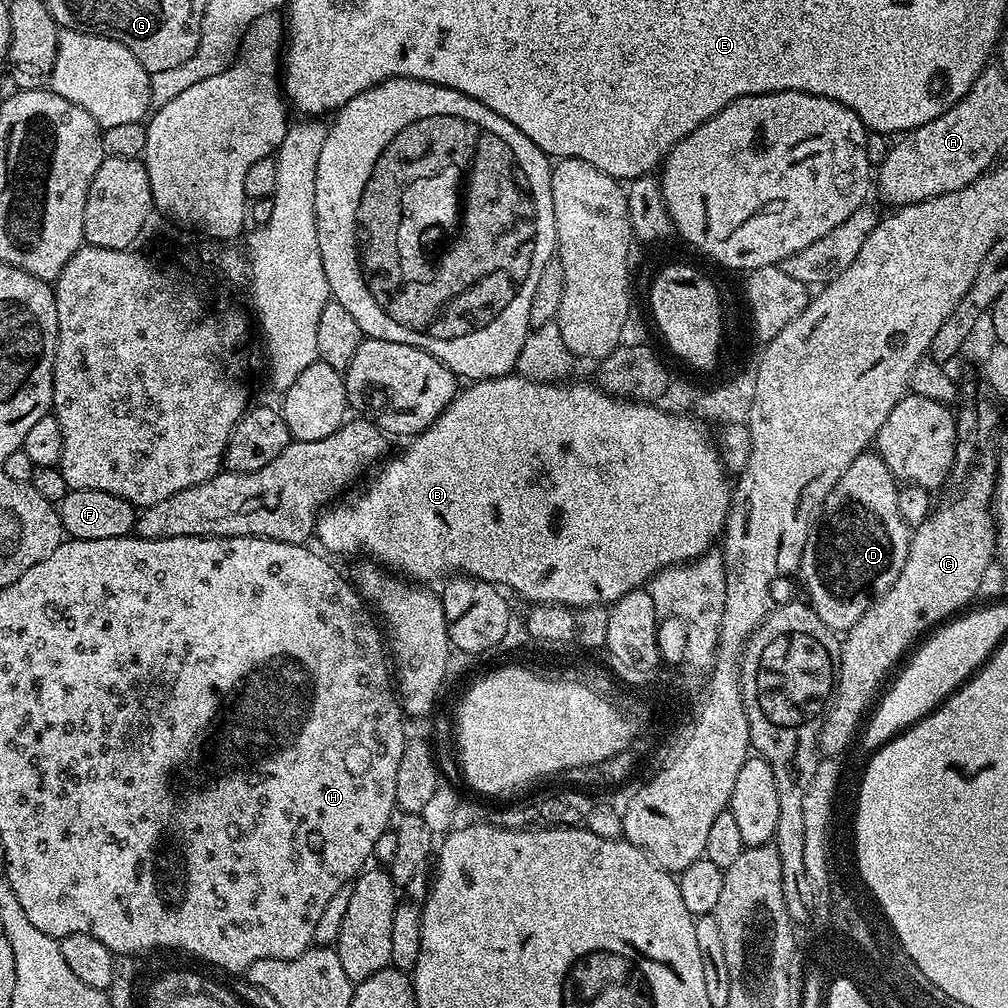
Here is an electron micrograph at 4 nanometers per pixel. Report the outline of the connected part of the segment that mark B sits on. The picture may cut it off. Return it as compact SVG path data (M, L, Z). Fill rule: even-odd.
M509 374L495 376L493 380L477 380L464 386L468 388L461 387L443 414L425 432L405 443L408 445L404 448L404 456L393 455L385 459L371 473L372 481L365 492L349 495L345 504L336 502L321 511L314 533L315 539L320 539L319 547L325 553L337 552L340 556L356 556L365 552L368 555L365 557L413 582L439 581L449 574L463 574L503 586L509 593L517 592L522 599L528 600L529 605L565 604L573 610L595 604L610 606L622 598L622 594L645 587L662 569L696 560L709 551L715 545L712 543L721 539L732 501L730 480L727 480L729 477L713 433L711 436L695 415L670 413L658 408L655 403L621 400L608 395L595 383L564 383L568 382L541 382Z

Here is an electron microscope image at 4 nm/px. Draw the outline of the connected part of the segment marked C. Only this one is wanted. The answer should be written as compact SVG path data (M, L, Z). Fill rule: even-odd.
M977 463L964 479L960 496L941 508L939 505L922 523L915 525L908 542L906 566L902 566L898 582L875 600L856 625L843 633L834 699L827 709L818 741L819 751L825 757L836 758L839 752L847 750L852 735L857 735L870 705L881 691L884 675L901 663L900 655L907 653L929 630L967 609L976 592L978 596L981 591L996 553L996 469L995 463Z

